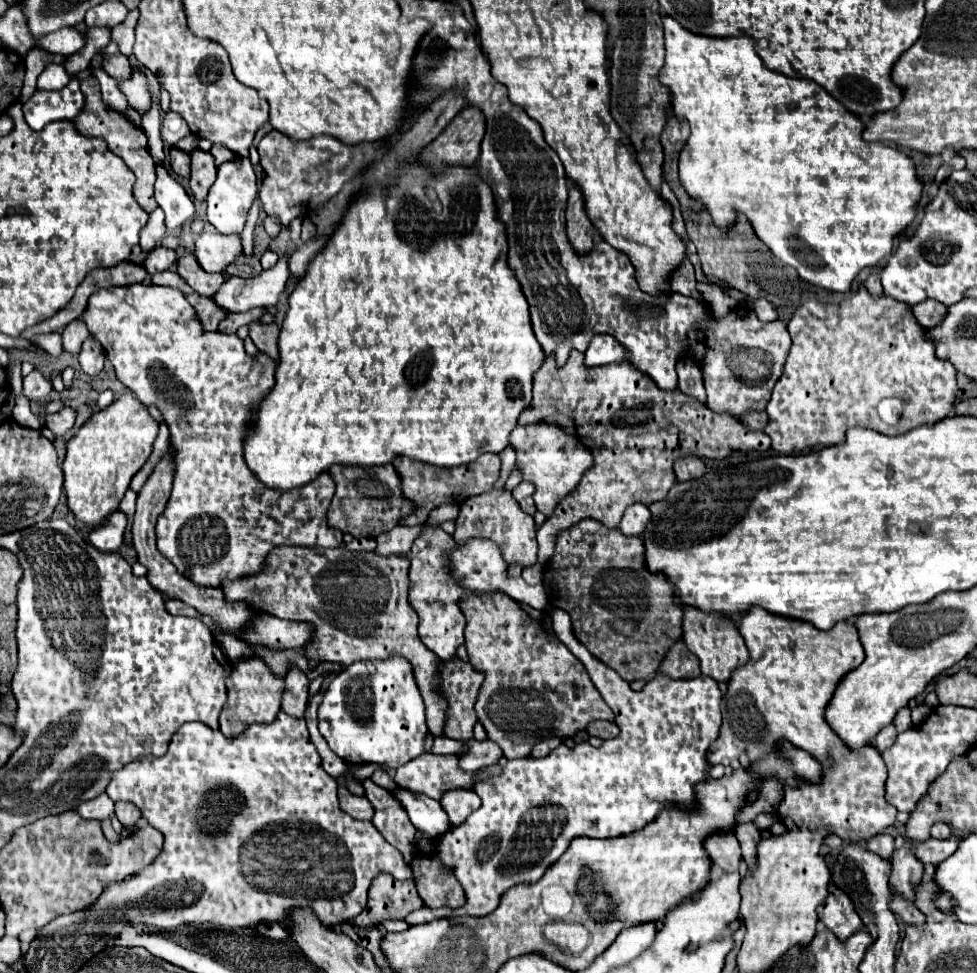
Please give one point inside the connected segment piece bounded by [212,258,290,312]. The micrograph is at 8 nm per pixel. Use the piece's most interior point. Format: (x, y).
(237, 294)

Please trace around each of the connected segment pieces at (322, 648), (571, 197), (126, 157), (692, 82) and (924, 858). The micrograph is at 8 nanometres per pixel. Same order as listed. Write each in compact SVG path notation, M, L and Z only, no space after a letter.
M278 546L266 558L266 570L242 578L242 580L226 580L222 590L226 600L246 600L252 606L296 622L308 622L314 626L314 636L306 644L306 654L310 664L318 664L322 660L338 662L342 666L350 666L356 660L384 660L388 656L400 654L410 660L416 684L426 704L426 724L432 736L444 736L444 700L440 700L440 692L436 692L436 676L440 676L440 658L424 648L418 638L418 616L408 604L408 568L410 560L406 556L388 556L382 558L374 552L348 552L344 546L340 548L298 548L298 546Z
M582 190L568 192L568 208L566 208L566 226L568 226L568 240L572 242L574 250L586 254L594 246L596 228L588 218Z
M94 78L82 80L82 82L80 82L80 88L82 88L84 96L86 96L86 106L84 106L82 114L74 118L76 128L78 128L82 134L86 134L86 136L96 136L96 138L106 140L108 148L110 148L116 156L120 156L120 158L126 162L126 166L136 174L136 184L134 184L134 198L136 198L136 202L138 202L146 212L154 212L154 210L158 208L158 204L156 204L156 200L154 200L154 196L152 196L152 192L154 192L152 184L154 184L154 180L156 180L156 172L154 172L154 158L148 154L146 134L144 134L140 128L132 126L120 112L108 108L108 106L102 102L98 80L94 80Z
M662 16L662 22L664 22L664 34L666 34L666 62L664 62L664 68L660 70L660 84L664 84L670 90L674 116L690 124L688 144L680 152L680 182L686 188L686 192L694 196L696 202L704 204L704 208L712 216L712 224L720 232L732 230L740 212L750 220L758 238L774 252L774 256L780 258L784 264L796 268L802 280L829 292L848 292L858 272L866 266L880 264L892 250L892 238L900 234L914 220L914 206L920 200L922 184L916 178L912 160L904 152L892 146L862 140L862 122L854 114L850 114L842 104L838 104L816 82L804 80L804 78L788 78L784 74L778 74L766 68L760 56L756 54L754 50L756 44L750 36L712 38L712 36L700 36L700 34L688 32L676 20L672 20L672 16Z
M908 838L908 844L912 846L916 858L924 864L938 864L942 860L946 860L956 848L958 848L958 840L956 838L948 838L948 840L936 840L930 838L926 842L914 842Z

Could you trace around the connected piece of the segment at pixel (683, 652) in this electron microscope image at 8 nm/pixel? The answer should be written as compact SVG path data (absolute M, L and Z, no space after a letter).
M678 640L668 650L668 656L664 656L664 660L660 662L658 672L670 678L696 678L702 674L698 658L686 648L682 640Z

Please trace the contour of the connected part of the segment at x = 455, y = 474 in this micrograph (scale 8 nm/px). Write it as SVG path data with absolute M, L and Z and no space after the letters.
M482 454L474 464L454 466L450 470L442 468L442 480L438 476L438 468L432 468L430 464L420 464L416 460L400 458L400 460L394 462L394 468L398 470L398 474L402 478L402 492L404 492L404 496L418 504L418 510L412 516L404 518L400 524L416 526L416 524L422 524L428 518L430 510L434 510L440 504L446 504L446 502L462 504L470 496L478 496L478 494L494 490L494 484L496 484L496 480L500 476L500 458L498 458L498 454Z

